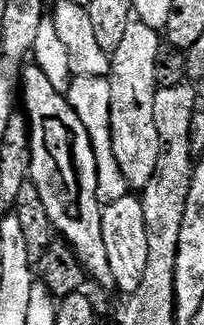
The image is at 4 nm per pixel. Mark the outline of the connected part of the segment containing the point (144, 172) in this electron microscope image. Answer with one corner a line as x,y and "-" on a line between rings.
133,20
125,28
125,37
121,39
121,45
116,48
115,53
111,55
111,73
109,75
109,81
111,83
111,135
113,136
113,156
117,156
117,168
121,168
121,176
125,176
128,187
135,192
142,192
149,184
149,180
153,180
153,172
157,172
157,160
161,156
161,136
157,132
157,120
153,116
153,100
155,99
155,92
157,89
155,77
159,74
159,42
161,46
160,31
149,28
149,24

